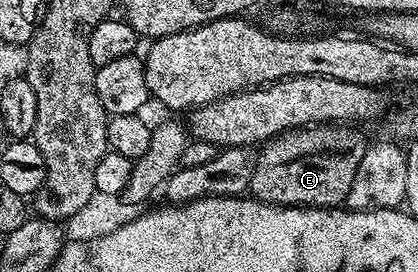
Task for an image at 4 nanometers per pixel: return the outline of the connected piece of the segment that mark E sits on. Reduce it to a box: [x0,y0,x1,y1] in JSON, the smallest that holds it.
[251,124,366,208]

